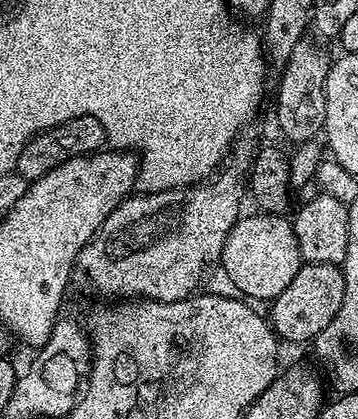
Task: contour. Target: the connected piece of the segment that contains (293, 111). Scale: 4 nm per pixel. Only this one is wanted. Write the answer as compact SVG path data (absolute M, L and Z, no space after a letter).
M303 39L296 43L292 59L281 70L282 79L278 83L278 125L282 128L283 135L293 143L313 141L326 127L324 91L332 57L317 45L317 40L310 40Z

